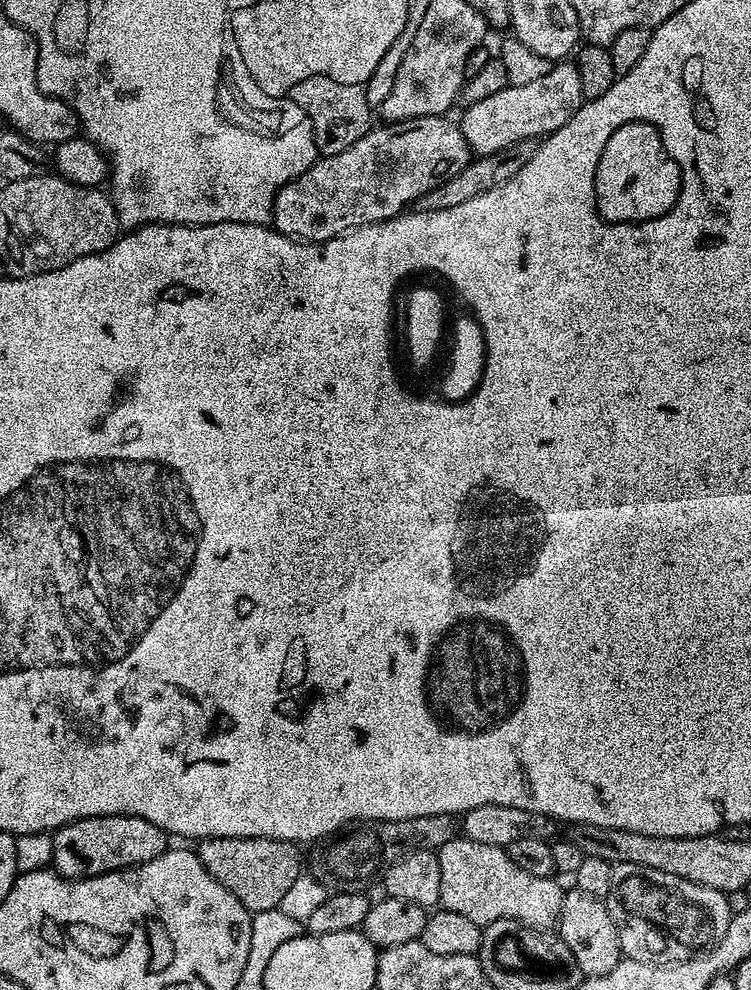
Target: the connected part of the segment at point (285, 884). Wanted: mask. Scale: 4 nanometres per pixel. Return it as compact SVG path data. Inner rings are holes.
M210 836L201 839L199 844L198 858L202 862L202 866L206 866L208 875L213 880L222 882L222 886L226 886L226 890L230 894L234 894L234 898L238 902L242 902L242 906L246 906L250 913L280 907L282 897L286 895L286 890L290 890L294 878L302 875L302 856L300 860L300 852L296 849L299 847L290 840L271 840L259 836L251 836L250 838Z

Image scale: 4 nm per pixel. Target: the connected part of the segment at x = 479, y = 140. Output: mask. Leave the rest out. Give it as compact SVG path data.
M556 62L542 78L526 82L526 86L509 84L498 90L498 94L482 98L482 102L467 105L463 109L464 117L459 117L458 123L469 149L476 156L485 156L523 140L536 140L550 135L580 109L583 100L582 82L578 78L575 63Z

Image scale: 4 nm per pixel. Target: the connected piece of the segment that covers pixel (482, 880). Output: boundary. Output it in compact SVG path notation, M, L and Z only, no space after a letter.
M457 838L446 842L438 850L442 866L442 894L440 904L443 911L463 914L470 922L481 926L493 924L499 920L517 920L537 930L548 930L559 921L565 889L555 884L552 876L539 876L522 870L522 866L514 866L505 849L498 846L486 846L482 842Z

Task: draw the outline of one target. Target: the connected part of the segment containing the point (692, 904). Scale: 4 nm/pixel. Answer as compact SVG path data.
M618 864L612 869L610 894L606 897L608 913L614 918L621 953L627 959L651 964L674 964L677 960L691 960L717 944L726 934L734 915L728 909L729 897L718 890L686 882L686 878L674 878L674 874L662 874L662 870L650 870L646 866Z

